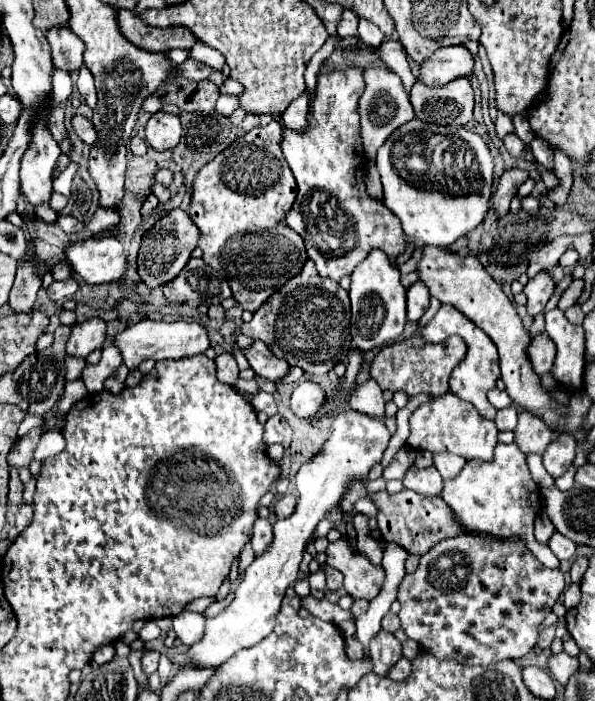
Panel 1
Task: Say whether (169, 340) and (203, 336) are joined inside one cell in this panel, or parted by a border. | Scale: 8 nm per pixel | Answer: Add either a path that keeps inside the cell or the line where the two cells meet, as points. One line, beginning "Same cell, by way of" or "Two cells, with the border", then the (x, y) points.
Same cell, by way of (200, 330)

